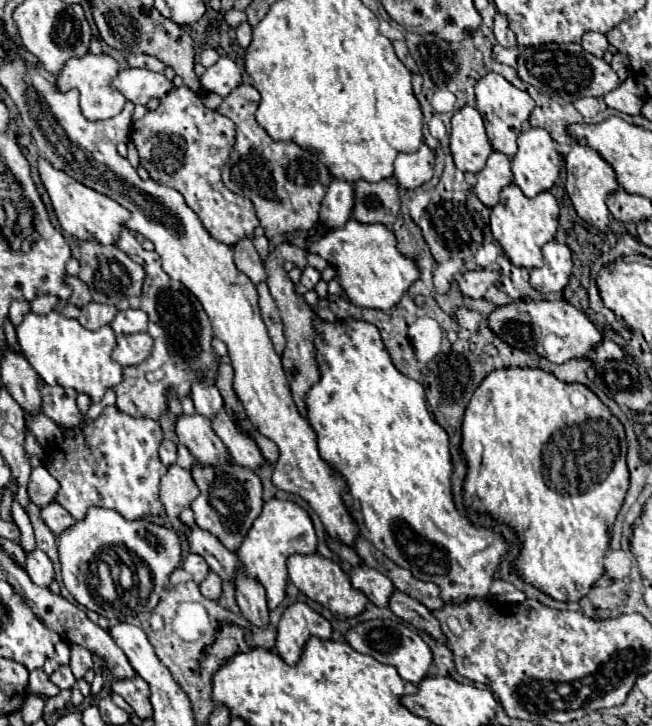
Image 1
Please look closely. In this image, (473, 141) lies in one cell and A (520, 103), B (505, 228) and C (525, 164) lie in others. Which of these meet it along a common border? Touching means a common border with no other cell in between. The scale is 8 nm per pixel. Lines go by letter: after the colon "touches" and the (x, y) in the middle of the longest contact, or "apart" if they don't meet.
A: touches (485, 127)
B: apart
C: apart

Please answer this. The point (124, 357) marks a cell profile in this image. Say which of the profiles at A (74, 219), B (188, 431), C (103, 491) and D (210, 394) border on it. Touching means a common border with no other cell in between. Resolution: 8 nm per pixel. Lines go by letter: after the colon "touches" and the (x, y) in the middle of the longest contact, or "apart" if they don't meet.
A: apart
B: apart
C: apart
D: apart

